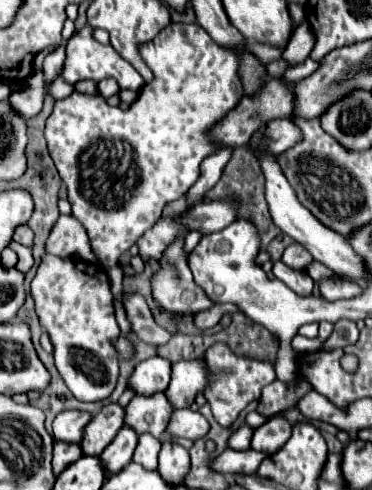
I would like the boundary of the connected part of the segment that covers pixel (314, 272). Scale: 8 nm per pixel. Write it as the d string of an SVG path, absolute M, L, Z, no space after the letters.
M312 261L310 265L308 265L308 269L306 269L306 273L314 279L314 281L320 281L320 279L328 279L328 277L334 277L332 275L332 271L328 271L322 263L316 263L316 261Z

